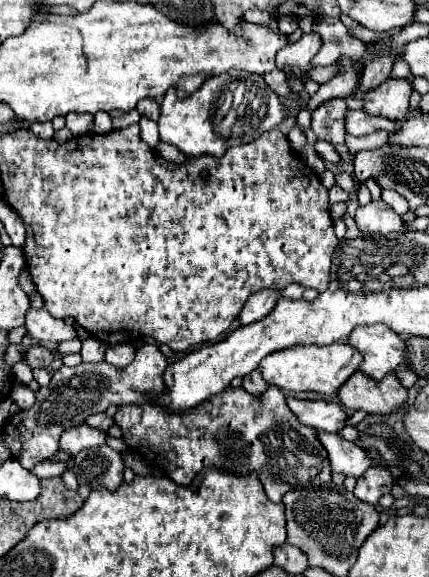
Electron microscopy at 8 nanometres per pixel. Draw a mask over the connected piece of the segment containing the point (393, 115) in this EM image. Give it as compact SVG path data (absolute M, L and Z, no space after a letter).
M387 79L363 95L363 111L391 121L403 121L409 113L409 95L413 87L407 79Z

